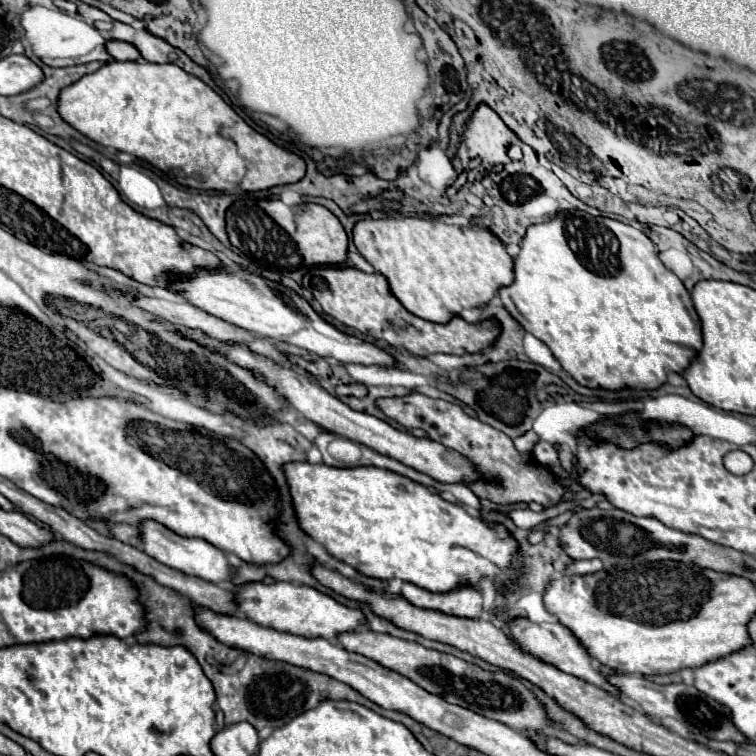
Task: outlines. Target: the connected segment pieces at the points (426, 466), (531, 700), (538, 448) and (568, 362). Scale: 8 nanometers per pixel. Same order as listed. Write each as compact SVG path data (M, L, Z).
M178 327L178 333L180 333L180 337L190 339L190 341L198 343L200 347L204 347L204 349L208 349L212 353L224 355L230 363L252 371L258 381L264 381L268 387L272 387L276 391L276 395L282 397L292 409L302 413L306 419L318 423L320 427L328 429L330 433L336 433L336 435L346 437L350 441L362 443L362 445L366 445L366 447L370 447L370 449L374 449L374 451L378 451L382 455L398 459L400 463L404 463L408 467L414 467L416 471L428 473L430 477L434 477L436 481L442 481L442 483L466 483L466 481L474 481L478 477L476 469L470 465L470 461L466 457L462 457L460 453L456 453L454 449L446 449L444 445L434 443L430 439L416 439L414 435L410 435L406 431L394 429L392 425L388 425L382 419L376 419L376 417L372 417L368 413L352 411L346 403L342 403L338 397L330 395L318 383L310 381L306 375L302 375L302 373L298 373L298 371L294 371L294 369L290 369L286 365L280 365L280 363L276 363L276 361L272 361L272 359L268 359L264 355L254 353L244 343L220 341L216 337L210 337L202 329L190 329L190 327Z
M370 629L340 633L336 639L346 651L360 653L360 655L380 663L382 667L408 677L410 681L414 681L416 685L426 689L428 693L438 695L438 697L446 699L448 703L472 709L474 713L480 713L488 719L500 721L516 731L538 733L542 727L550 727L550 723L546 721L546 713L544 713L544 709L540 709L540 703L536 701L536 697L522 685L522 681L518 677L514 677L510 673L504 673L504 671L490 673L490 671L484 671L478 665L466 663L454 655L438 653L438 651L422 647L420 643L398 639L398 637L392 637L386 633L376 633Z
M538 441L534 445L532 455L542 463L542 465L554 465L558 463L558 449L554 443L546 443L546 441Z
M568 211L568 213L558 213L552 221L540 223L540 225L530 225L526 231L526 237L520 243L520 255L514 261L514 283L510 287L504 287L498 291L504 307L508 313L536 339L544 341L552 355L558 359L558 363L584 387L590 389L608 389L608 391L620 391L620 389L658 389L668 381L668 371L684 371L690 361L694 359L696 351L702 349L702 325L700 317L692 305L690 293L686 291L684 283L664 267L664 263L658 257L656 245L640 231L634 229L632 225L608 219L608 217L590 217L584 211Z

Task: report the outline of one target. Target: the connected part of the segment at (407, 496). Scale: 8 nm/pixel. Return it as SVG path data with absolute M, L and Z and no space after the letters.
M306 461L286 463L284 475L300 529L320 543L332 557L354 567L366 577L398 577L428 591L444 593L460 583L476 585L480 575L488 575L494 583L504 583L504 579L514 573L512 557L518 543L502 525L488 525L482 519L470 517L462 505L450 503L402 475L378 467L338 469L324 463Z

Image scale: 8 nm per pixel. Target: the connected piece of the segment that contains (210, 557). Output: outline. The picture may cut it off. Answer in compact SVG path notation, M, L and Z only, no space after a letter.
M144 519L138 529L140 529L140 539L142 539L142 551L146 551L146 555L154 557L156 561L160 561L172 569L178 569L186 575L194 575L204 581L210 581L210 583L228 581L232 577L232 571L230 571L230 565L228 565L224 553L218 547L210 545L208 541L194 539L194 537L182 537L182 535L174 533L172 529L168 529L166 525L152 521L152 519Z

